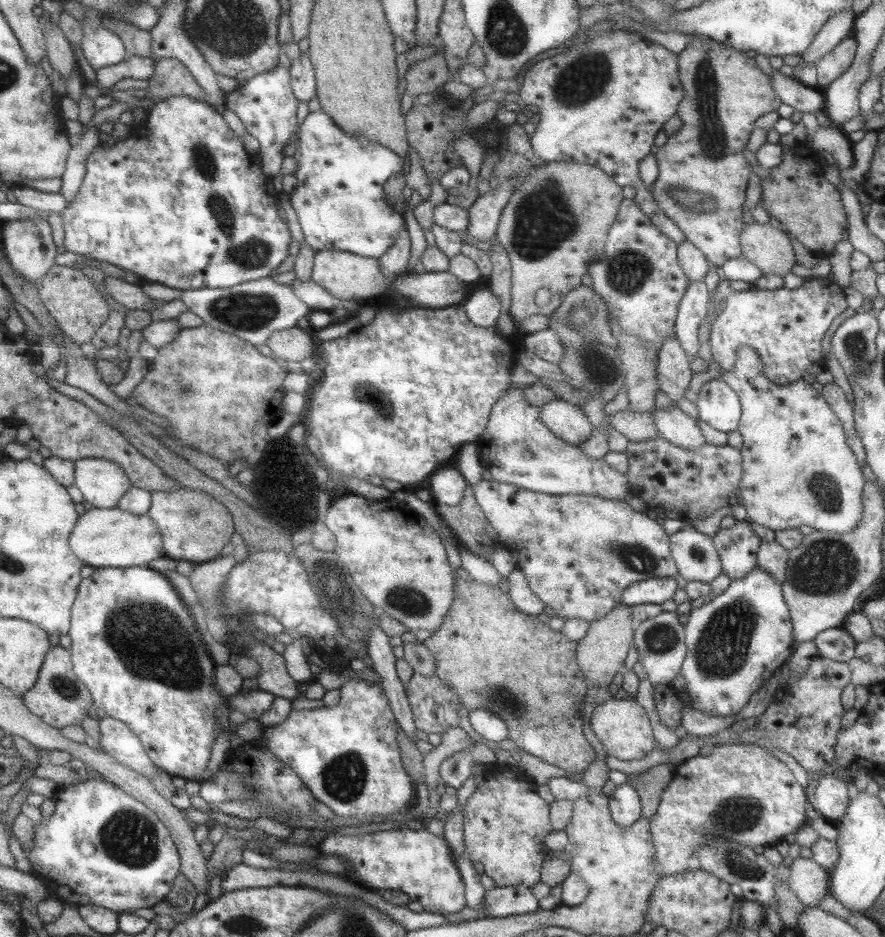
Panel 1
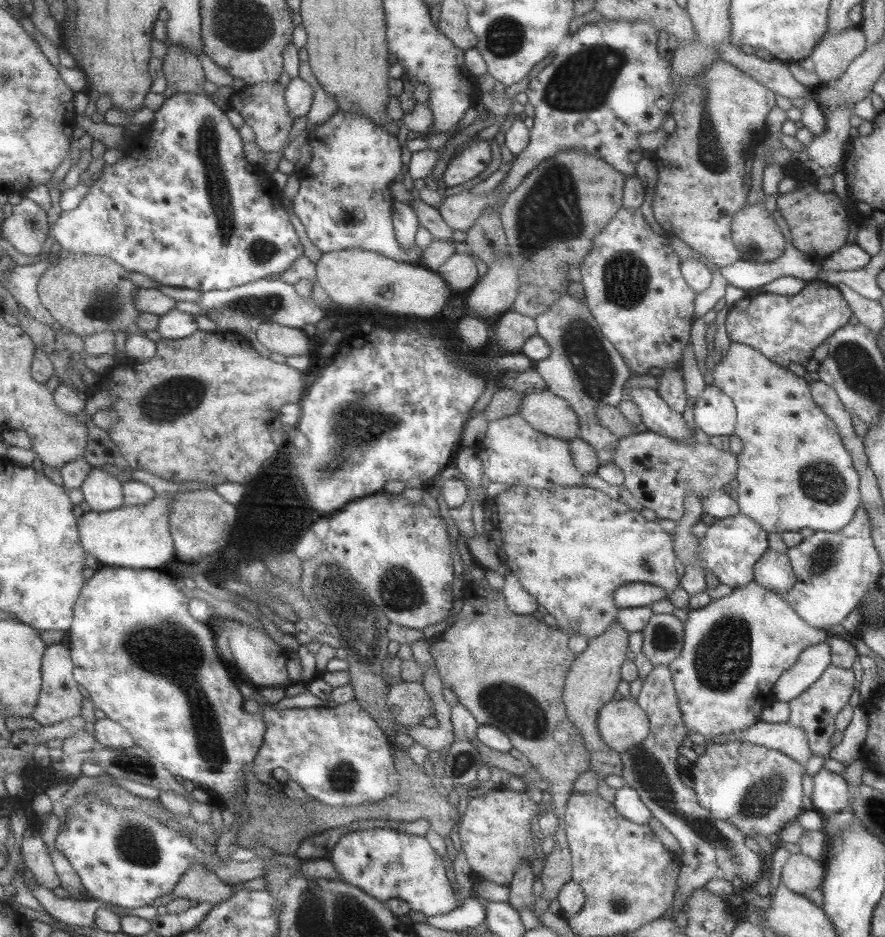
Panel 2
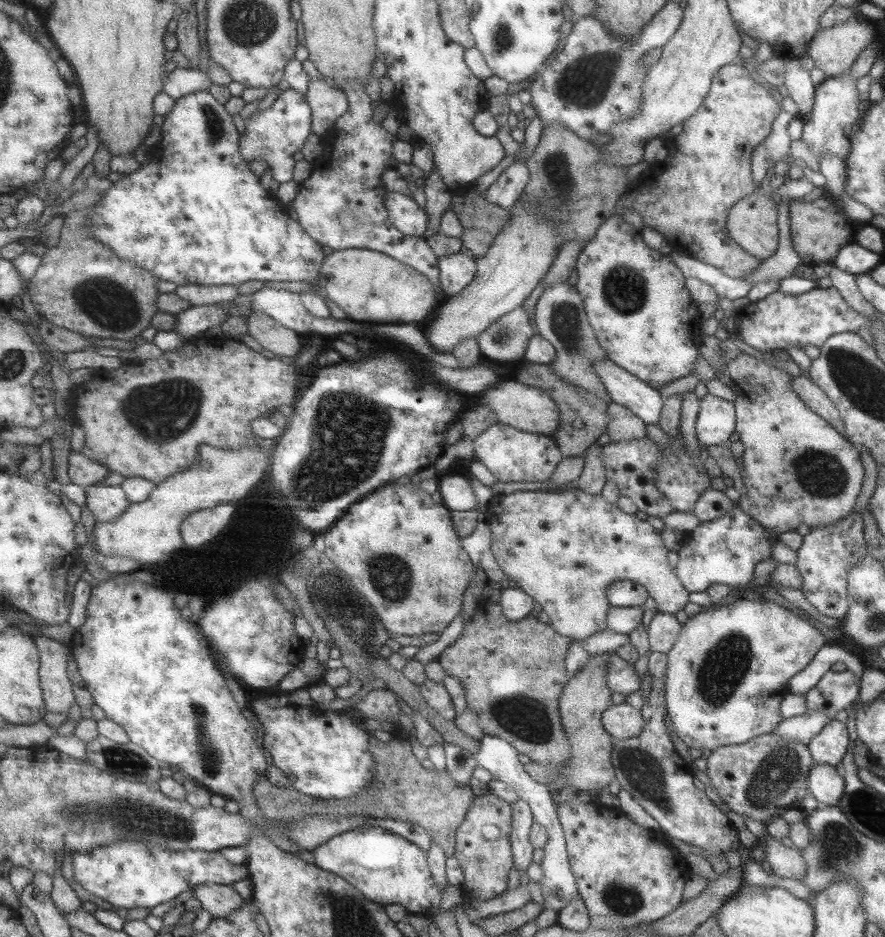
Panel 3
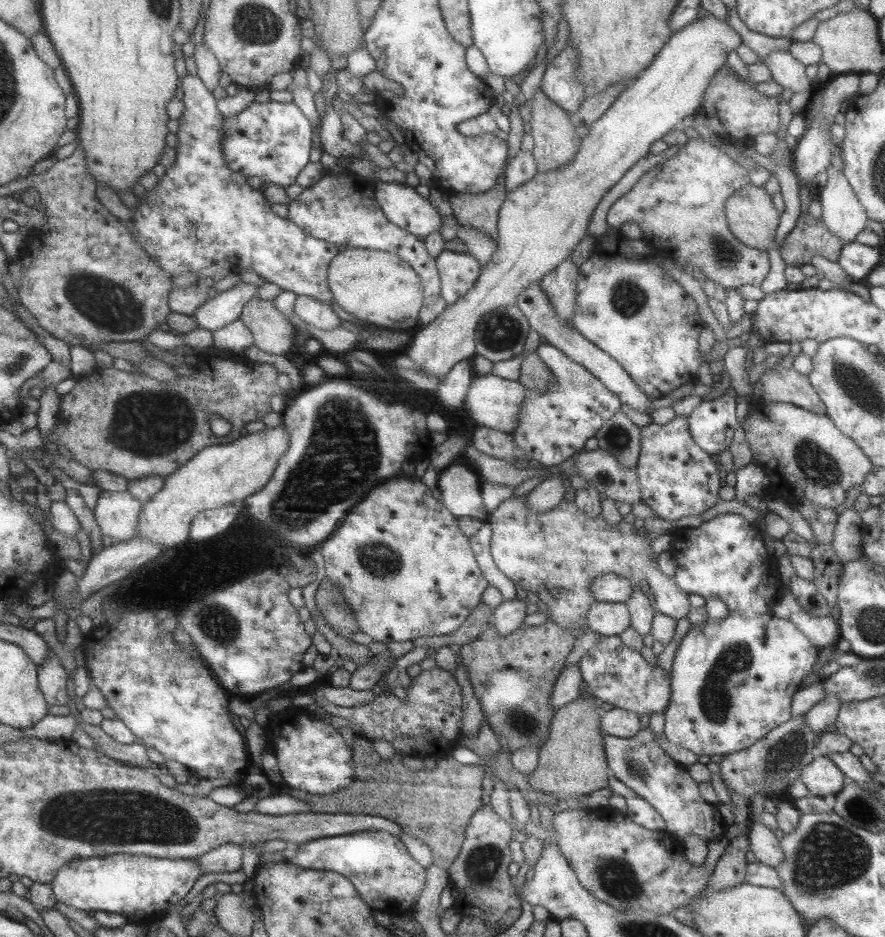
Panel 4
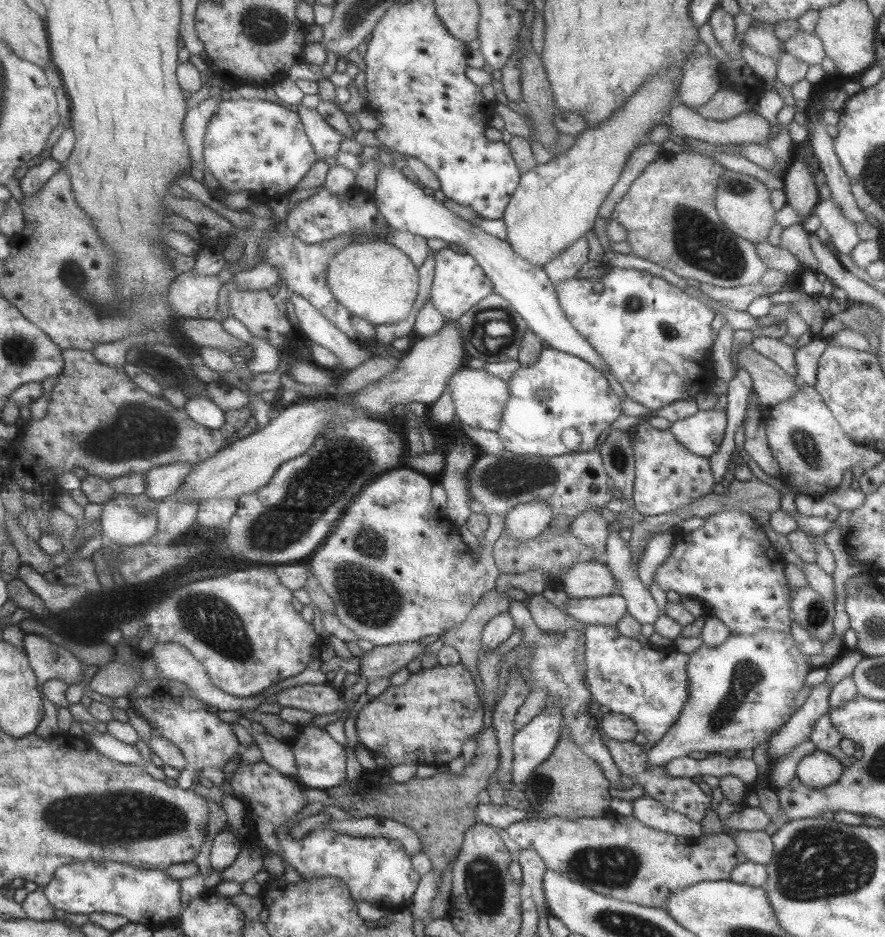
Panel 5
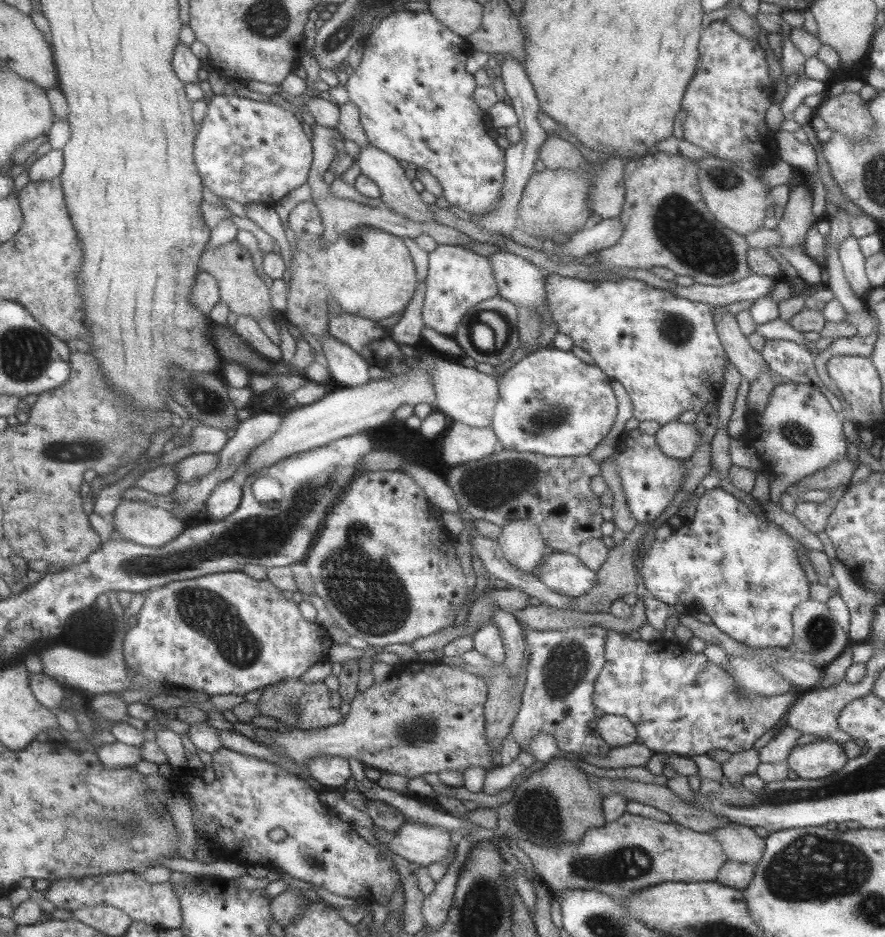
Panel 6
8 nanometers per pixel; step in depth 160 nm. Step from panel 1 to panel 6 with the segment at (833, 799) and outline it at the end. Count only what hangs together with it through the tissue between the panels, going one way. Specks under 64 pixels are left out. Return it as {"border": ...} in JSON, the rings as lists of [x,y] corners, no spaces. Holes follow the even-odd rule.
{"border":[[[808,739],[803,746],[795,745],[789,751],[786,763],[799,778],[815,780],[842,769],[847,759],[842,743]]]}

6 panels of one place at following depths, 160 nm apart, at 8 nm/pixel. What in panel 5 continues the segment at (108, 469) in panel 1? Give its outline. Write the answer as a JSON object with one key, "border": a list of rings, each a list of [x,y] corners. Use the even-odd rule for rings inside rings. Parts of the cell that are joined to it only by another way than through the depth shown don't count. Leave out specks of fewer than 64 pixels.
{"border":[[[115,493],[101,505],[100,532],[122,546],[143,544],[156,534],[156,502],[144,493]]]}

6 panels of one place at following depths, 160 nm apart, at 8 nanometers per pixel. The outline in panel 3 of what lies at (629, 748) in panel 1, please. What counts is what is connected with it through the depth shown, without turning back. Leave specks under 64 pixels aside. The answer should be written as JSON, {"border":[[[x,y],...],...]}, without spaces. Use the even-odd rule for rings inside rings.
{"border":[[[629,704],[610,705],[601,716],[605,732],[614,740],[625,740],[637,736],[643,728],[644,721],[637,708]]]}

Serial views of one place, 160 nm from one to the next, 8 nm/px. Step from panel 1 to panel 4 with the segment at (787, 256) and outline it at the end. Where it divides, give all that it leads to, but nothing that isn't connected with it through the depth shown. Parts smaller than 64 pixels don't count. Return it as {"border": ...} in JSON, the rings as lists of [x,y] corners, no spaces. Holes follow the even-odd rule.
{"border":[[[749,183],[738,188],[727,197],[724,211],[727,227],[737,241],[745,246],[763,251],[771,247],[775,237],[775,229],[777,229],[779,223],[780,213],[775,209],[771,202],[771,196],[762,186],[757,187]]]}

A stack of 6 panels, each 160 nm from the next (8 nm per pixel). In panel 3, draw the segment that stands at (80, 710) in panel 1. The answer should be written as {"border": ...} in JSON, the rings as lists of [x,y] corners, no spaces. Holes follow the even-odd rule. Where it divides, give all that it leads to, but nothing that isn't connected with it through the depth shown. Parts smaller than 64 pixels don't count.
{"border":[[[40,635],[33,642],[39,652],[38,677],[45,711],[67,713],[74,702],[72,684],[65,673],[69,646]]]}

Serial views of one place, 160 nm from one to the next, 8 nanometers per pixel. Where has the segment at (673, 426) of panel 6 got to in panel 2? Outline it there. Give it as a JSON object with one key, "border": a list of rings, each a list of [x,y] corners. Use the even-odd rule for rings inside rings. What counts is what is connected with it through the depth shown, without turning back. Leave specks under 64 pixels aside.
{"border":[[[713,383],[705,385],[693,405],[694,424],[708,437],[734,432],[736,410],[733,401]]]}

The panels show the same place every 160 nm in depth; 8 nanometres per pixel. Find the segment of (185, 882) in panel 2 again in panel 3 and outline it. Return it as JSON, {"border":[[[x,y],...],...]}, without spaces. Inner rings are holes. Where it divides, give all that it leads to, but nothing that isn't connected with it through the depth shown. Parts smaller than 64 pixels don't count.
{"border":[[[215,883],[196,884],[191,888],[191,896],[200,902],[200,908],[211,917],[222,917],[235,910],[244,900],[235,893],[231,885]]]}

